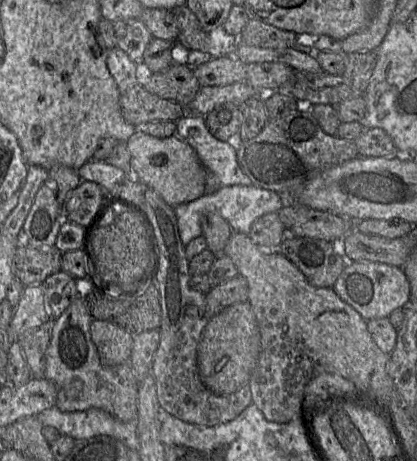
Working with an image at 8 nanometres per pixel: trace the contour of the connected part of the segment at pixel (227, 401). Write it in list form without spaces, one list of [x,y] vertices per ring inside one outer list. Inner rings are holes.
[[[147,187],[144,202],[136,204],[149,222],[159,248],[158,272],[155,285],[160,296],[160,342],[152,364],[156,395],[161,408],[185,422],[217,426],[239,416],[250,404],[249,385],[229,395],[217,395],[201,381],[197,366],[197,346],[203,329],[211,319],[207,316],[206,295],[190,286],[189,259],[186,256],[174,208],[152,188]]]

